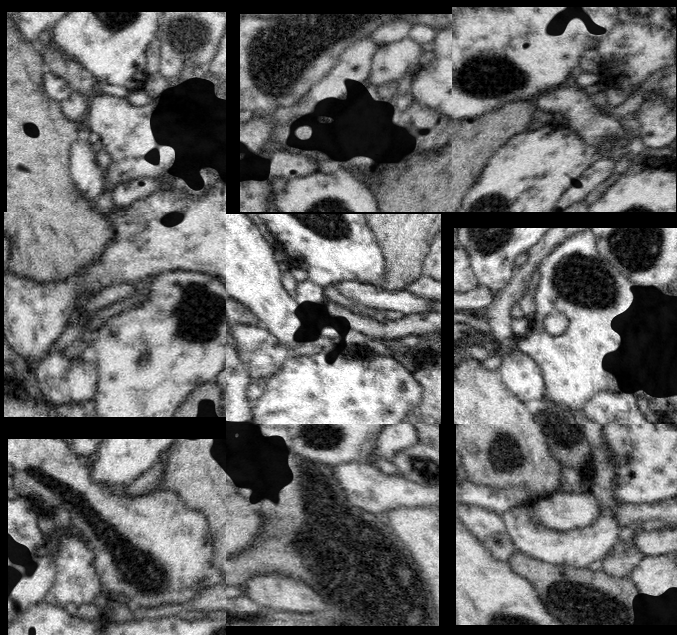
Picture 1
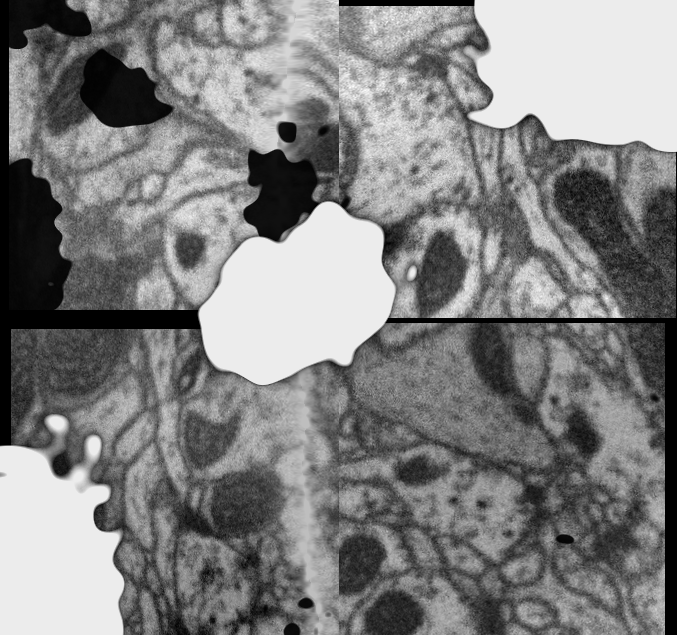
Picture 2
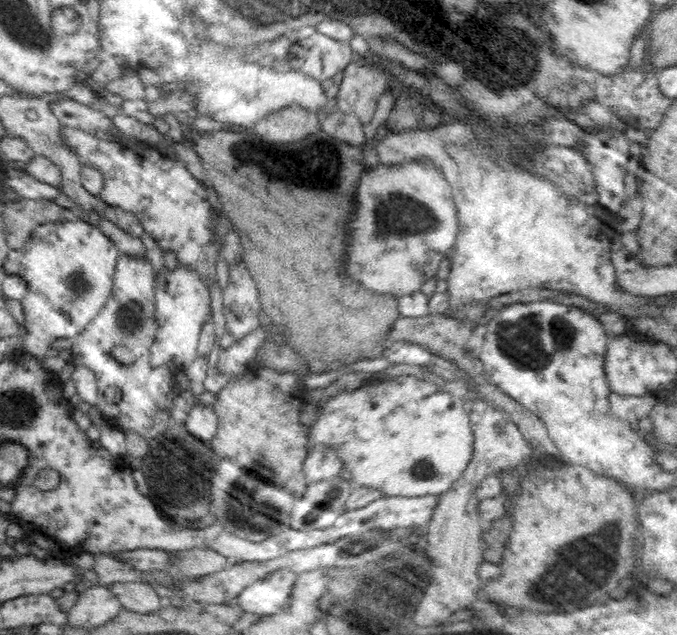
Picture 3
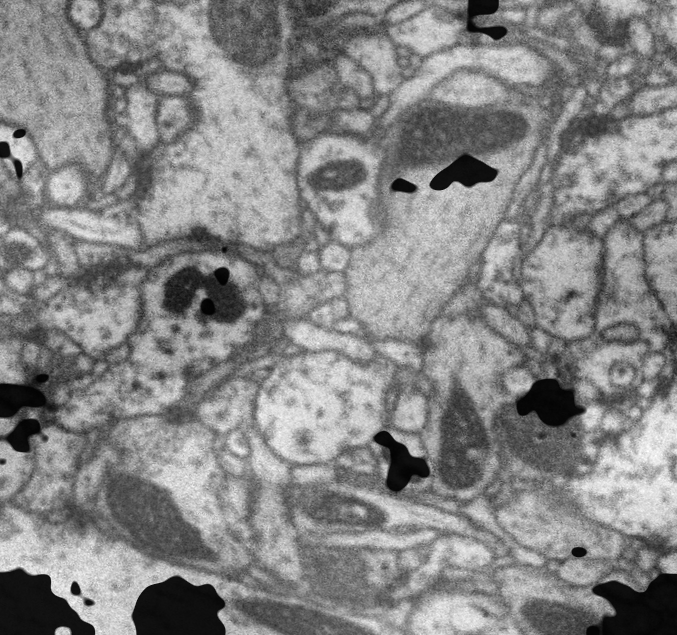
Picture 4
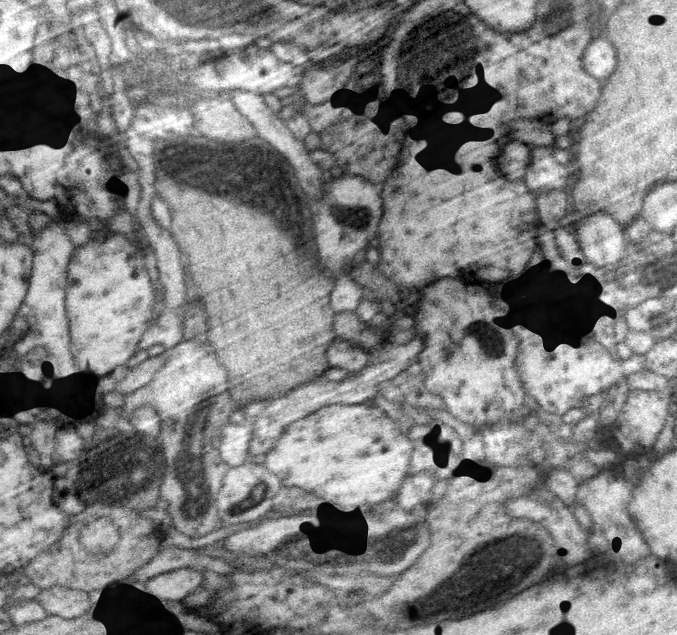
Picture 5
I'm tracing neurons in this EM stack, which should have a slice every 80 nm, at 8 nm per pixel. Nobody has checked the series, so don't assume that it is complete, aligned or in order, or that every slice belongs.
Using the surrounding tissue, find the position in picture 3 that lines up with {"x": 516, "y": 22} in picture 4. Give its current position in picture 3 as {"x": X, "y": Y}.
{"x": 248, "y": 54}

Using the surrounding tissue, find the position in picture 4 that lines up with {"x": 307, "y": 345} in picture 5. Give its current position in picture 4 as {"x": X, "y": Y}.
{"x": 360, "y": 299}

